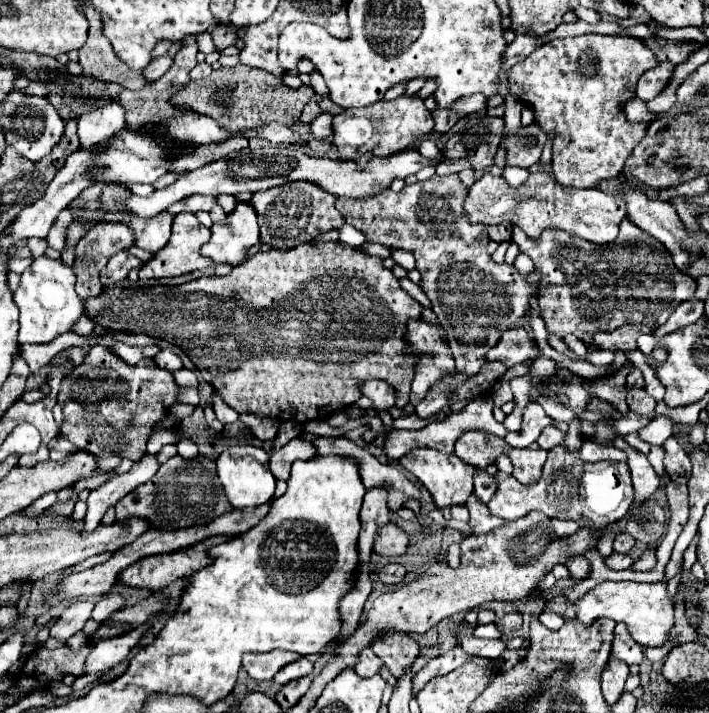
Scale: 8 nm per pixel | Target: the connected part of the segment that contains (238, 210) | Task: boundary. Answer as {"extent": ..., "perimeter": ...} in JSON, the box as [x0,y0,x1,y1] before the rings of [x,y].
{"extent":[201,201,259,265],"perimeter":[[[237,201],[233,213],[227,215],[227,223],[213,223],[211,239],[201,247],[201,255],[215,263],[239,265],[245,261],[249,247],[259,243],[257,213],[251,203]]]}

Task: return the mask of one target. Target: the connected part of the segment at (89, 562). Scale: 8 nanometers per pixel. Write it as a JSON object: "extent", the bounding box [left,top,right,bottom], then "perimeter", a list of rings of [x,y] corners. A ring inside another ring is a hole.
{"extent":[69,552,111,573],"perimeter":[[[104,552],[102,554],[94,555],[92,557],[89,557],[85,561],[70,568],[69,572],[78,573],[79,571],[89,569],[97,564],[101,564],[101,563],[107,561],[107,559],[109,559],[109,557],[111,557],[111,553],[109,553],[109,552]]]}

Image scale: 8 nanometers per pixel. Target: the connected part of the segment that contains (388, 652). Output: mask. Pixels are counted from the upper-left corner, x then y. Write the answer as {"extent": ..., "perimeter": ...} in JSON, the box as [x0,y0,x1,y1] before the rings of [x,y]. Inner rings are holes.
{"extent":[369,633,419,677],"perimeter":[[[383,633],[383,637],[377,637],[369,645],[371,651],[387,665],[387,669],[401,677],[403,669],[415,661],[419,655],[419,645],[413,637],[407,637],[407,633]]]}

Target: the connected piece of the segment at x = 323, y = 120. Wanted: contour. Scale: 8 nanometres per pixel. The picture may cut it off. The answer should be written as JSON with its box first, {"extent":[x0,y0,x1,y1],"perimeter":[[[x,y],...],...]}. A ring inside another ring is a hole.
{"extent":[311,113,331,139],"perimeter":[[[319,113],[317,119],[311,121],[311,133],[315,139],[329,139],[331,137],[331,115]]]}

